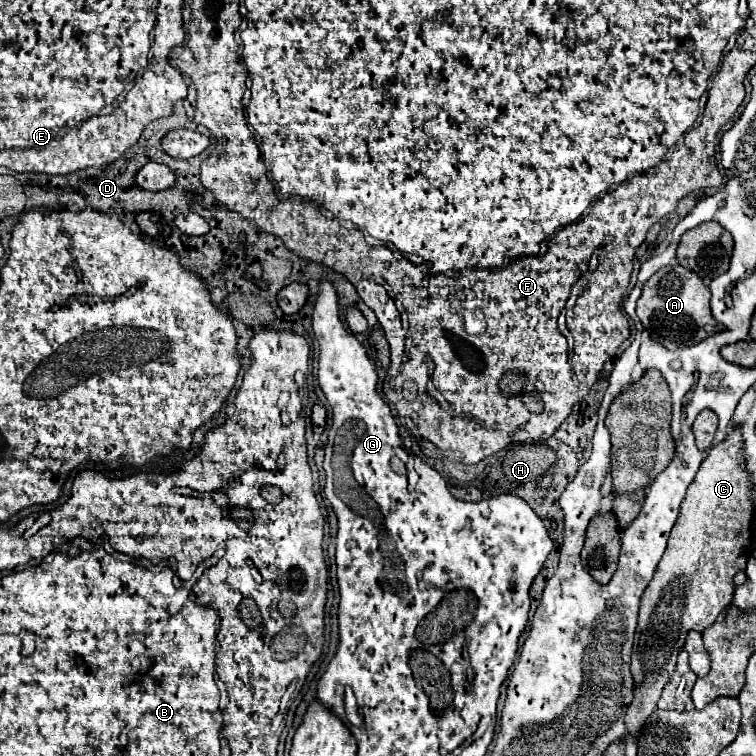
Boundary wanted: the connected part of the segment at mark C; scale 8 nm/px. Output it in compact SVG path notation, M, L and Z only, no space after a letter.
M734 428L724 442L710 448L696 472L670 532L668 548L640 598L630 668L634 676L634 700L626 712L626 728L630 734L638 734L646 718L654 712L688 632L706 630L730 604L734 592L732 578L746 568L746 556L752 554L752 484L752 476L746 470L744 438L740 428Z

